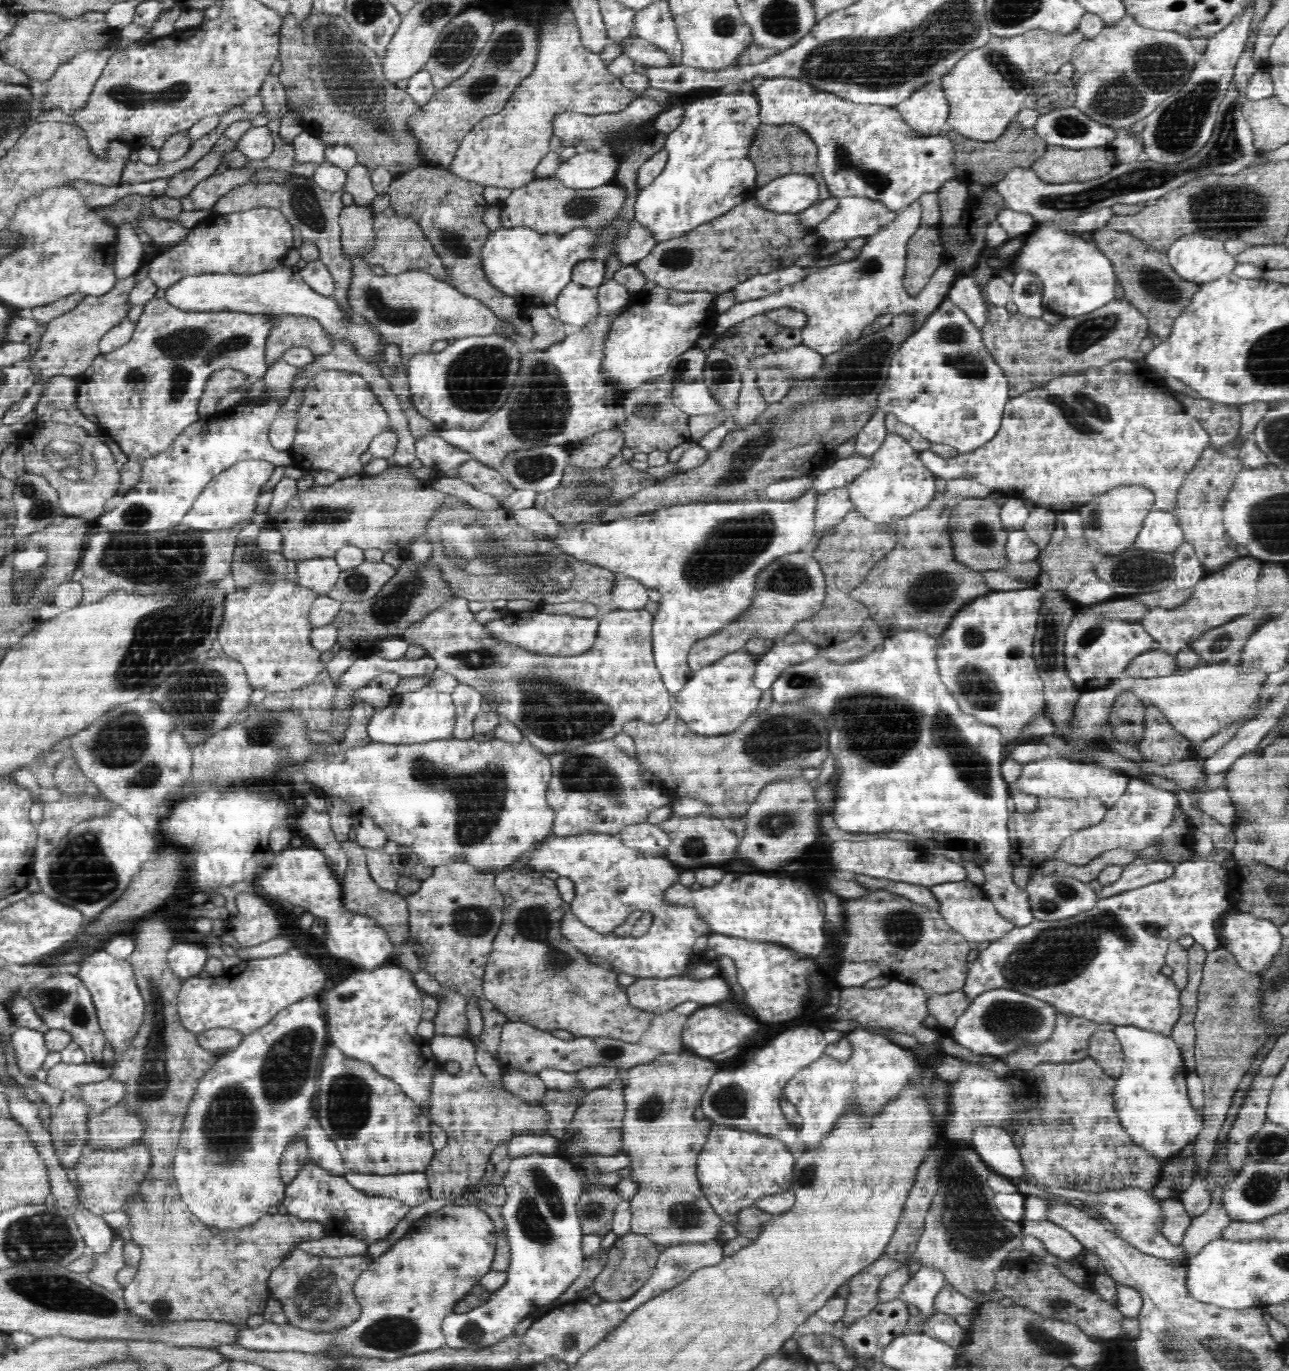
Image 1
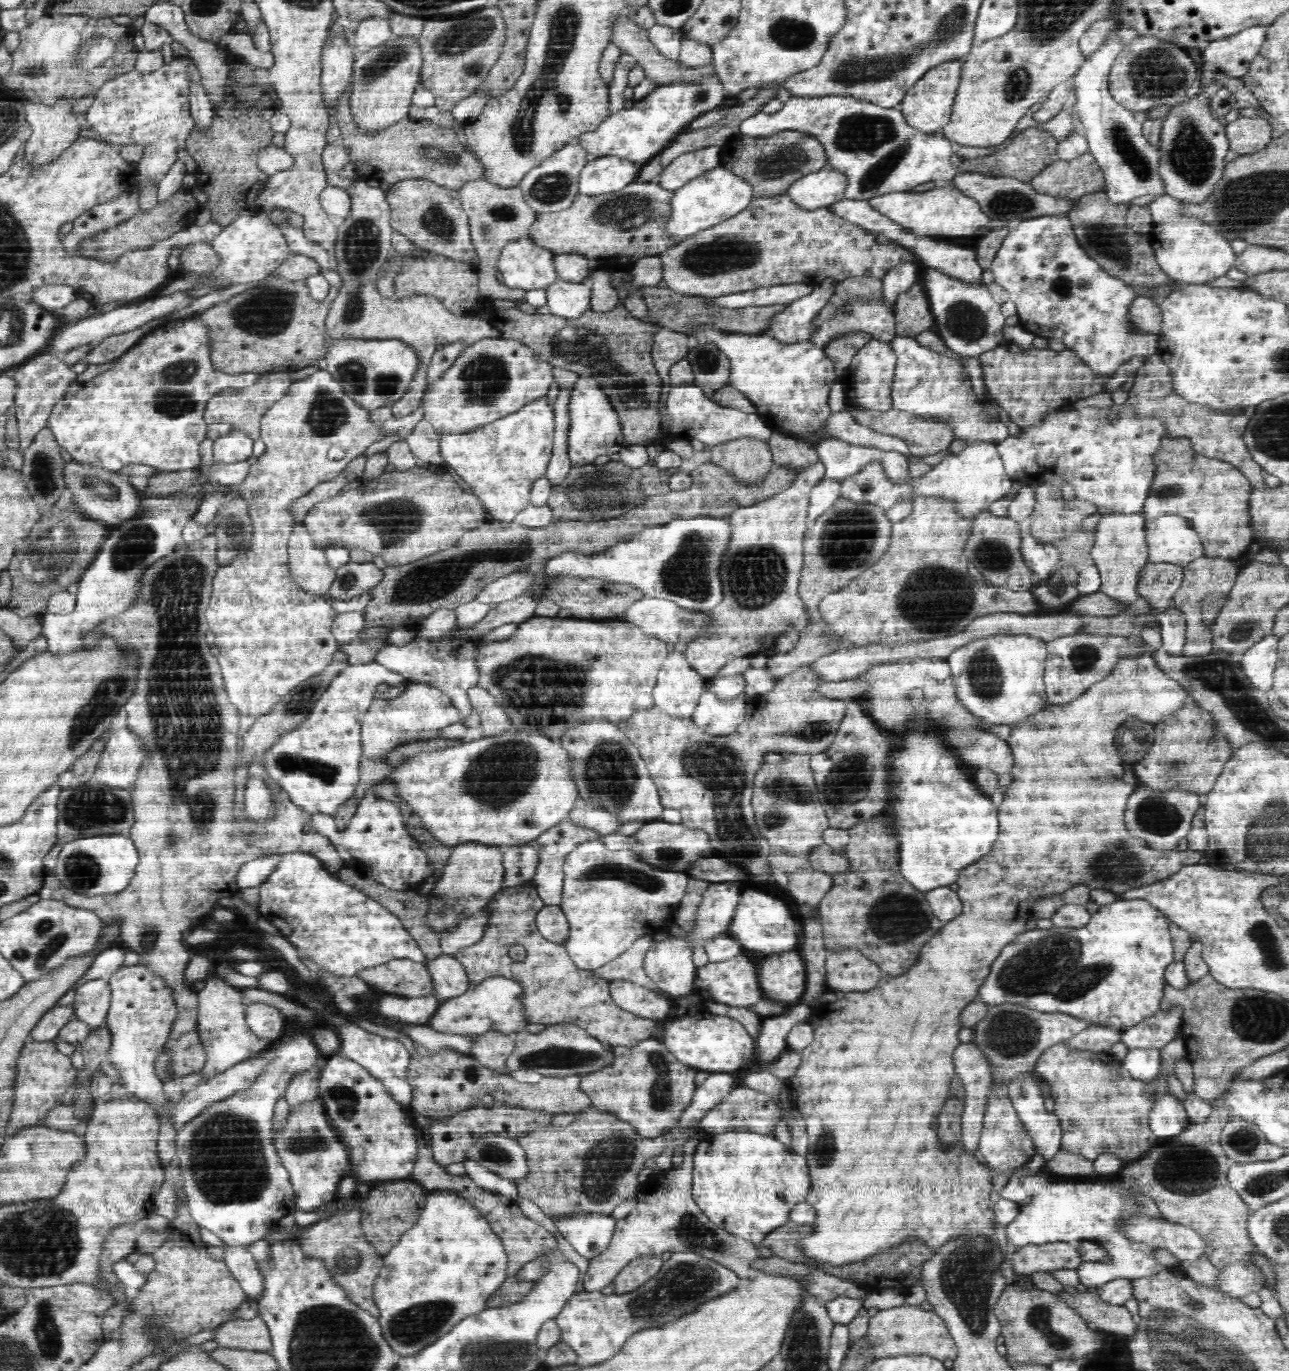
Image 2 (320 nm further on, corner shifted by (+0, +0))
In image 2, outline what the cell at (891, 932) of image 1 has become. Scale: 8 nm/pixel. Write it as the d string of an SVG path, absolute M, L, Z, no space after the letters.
M886 815L873 816L870 820L862 821L852 828L847 830L850 837L850 842L846 845L846 858L849 860L850 868L848 871L833 874L833 887L826 893L819 904L819 920L823 927L823 943L827 952L842 952L842 951L858 951L866 959L874 961L881 968L882 972L890 974L890 976L898 976L904 974L908 968L912 968L913 964L918 961L918 956L921 955L922 948L925 947L930 939L934 938L943 928L942 922L933 914L933 910L926 900L925 893L914 888L903 876L899 867L899 842L894 836L894 831L890 831L890 823L886 823Z

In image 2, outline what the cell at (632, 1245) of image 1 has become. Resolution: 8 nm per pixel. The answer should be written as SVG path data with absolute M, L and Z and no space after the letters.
M638 1256L630 1261L618 1272L614 1278L614 1293L632 1292L635 1288L640 1288L646 1284L654 1275L659 1273L665 1261L661 1256Z

